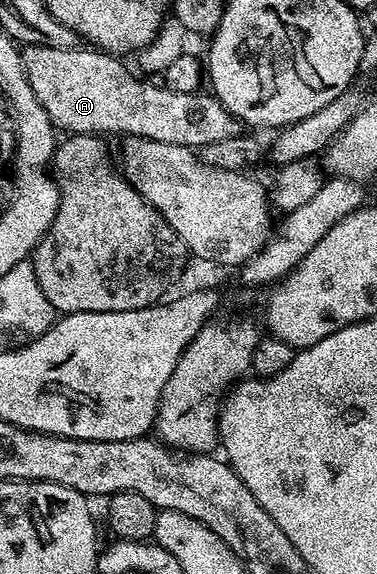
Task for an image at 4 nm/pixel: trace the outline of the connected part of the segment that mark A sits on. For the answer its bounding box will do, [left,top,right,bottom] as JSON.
[22,45,243,150]

